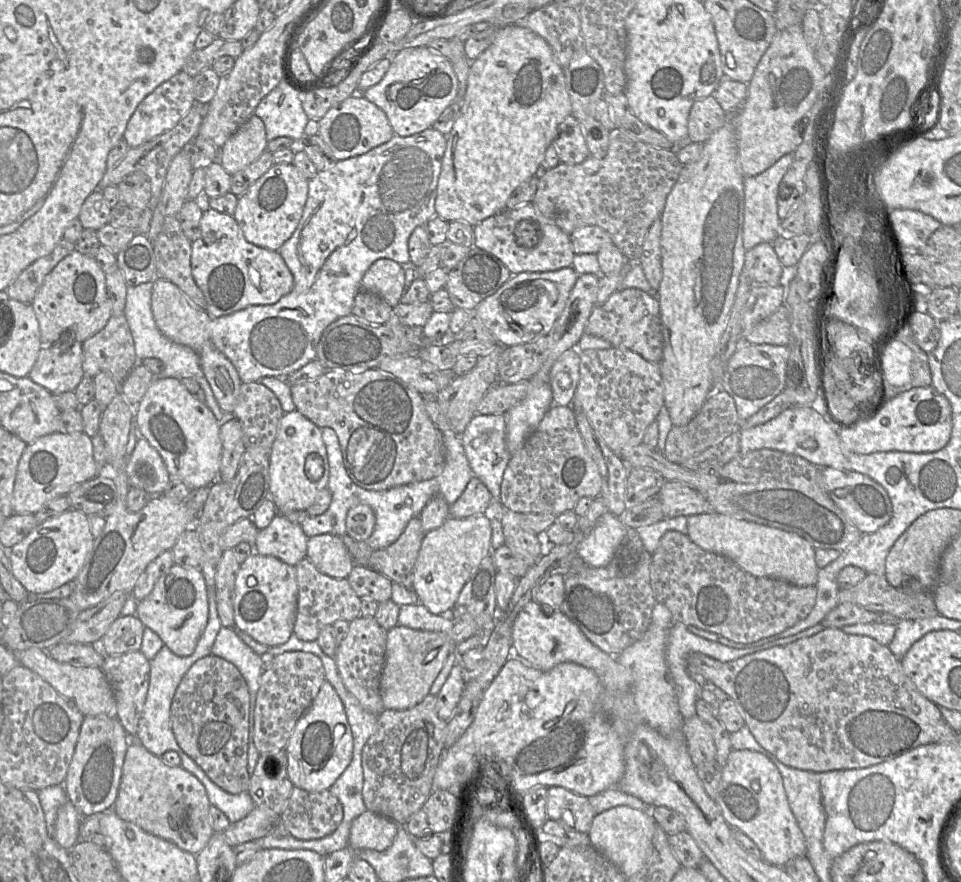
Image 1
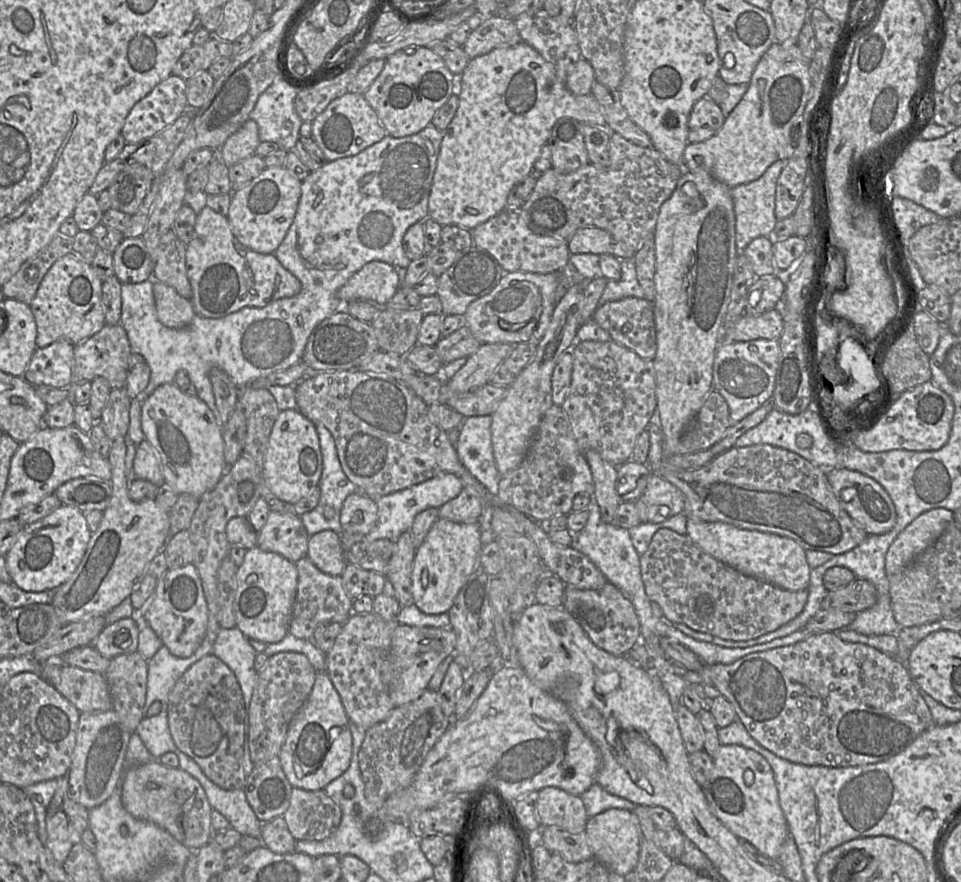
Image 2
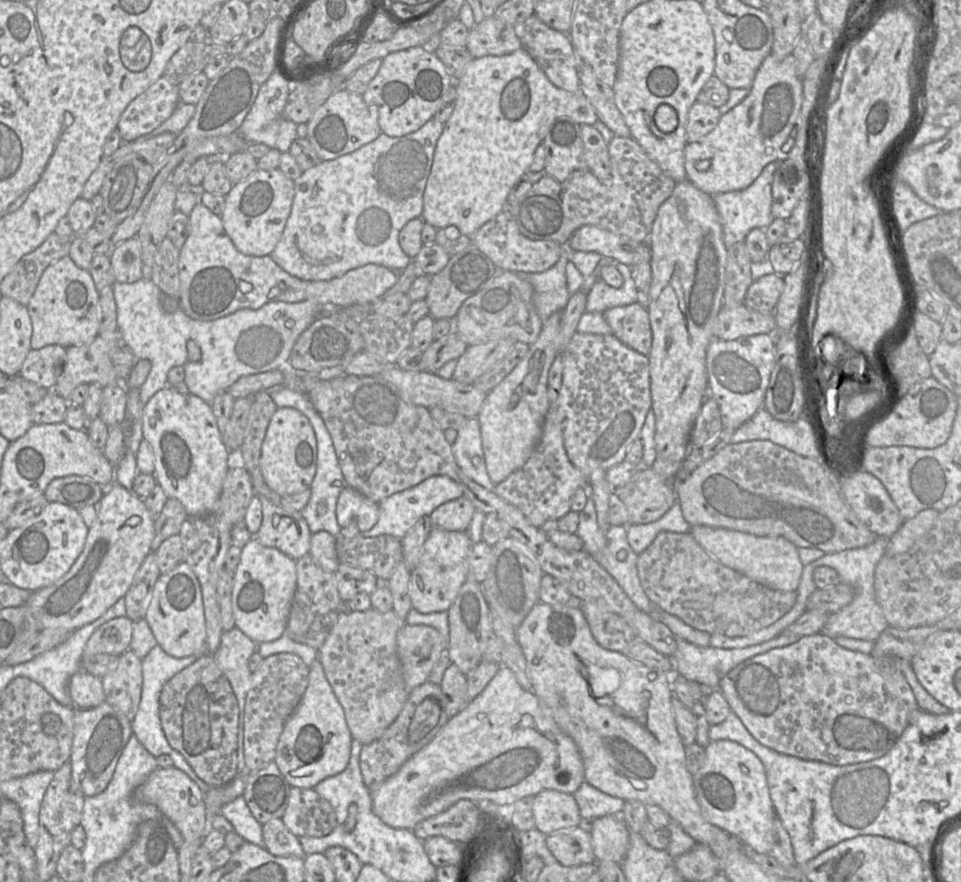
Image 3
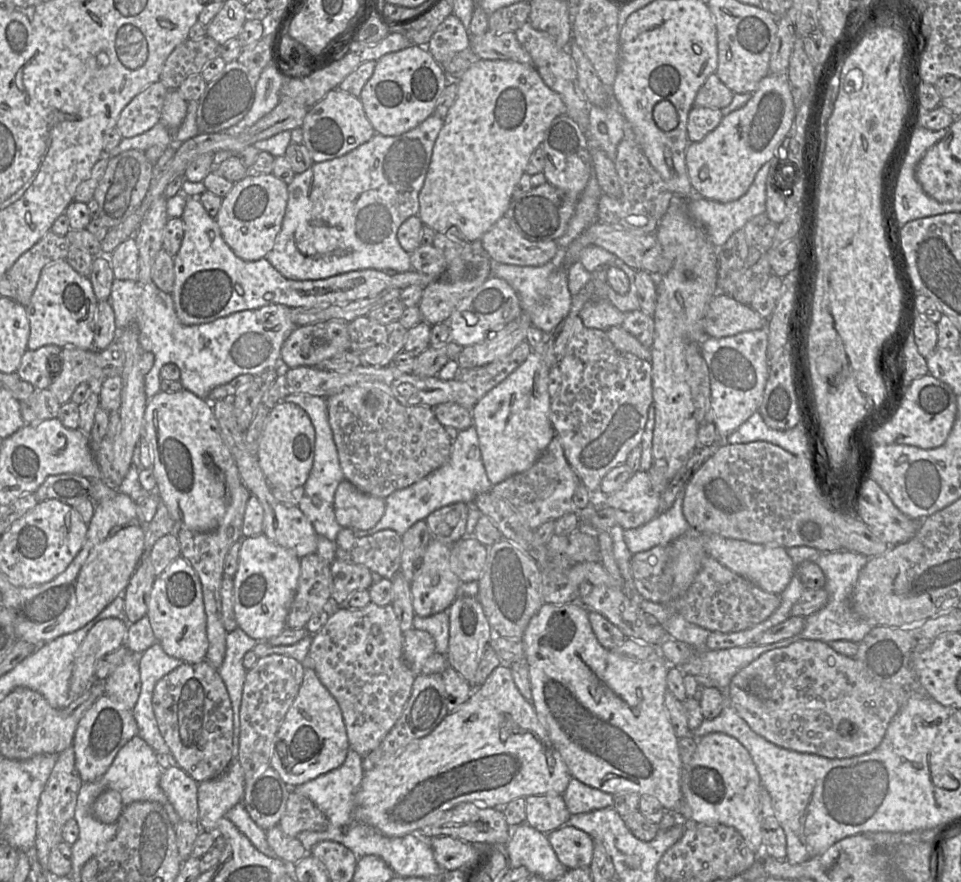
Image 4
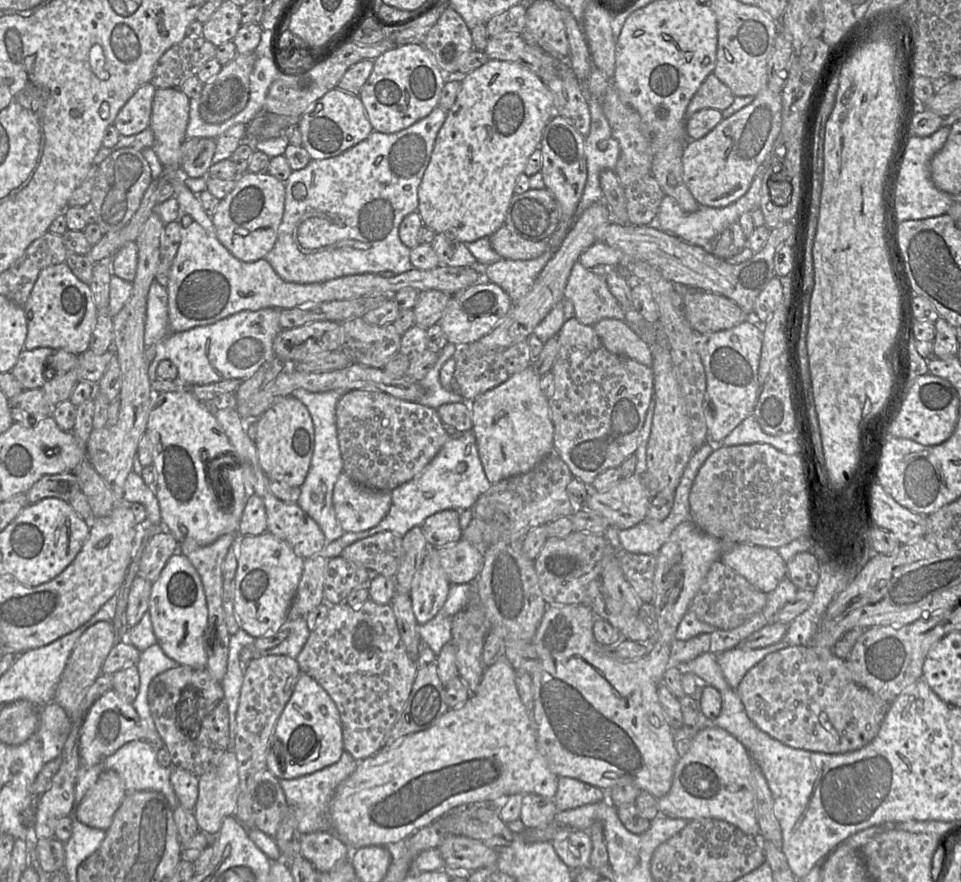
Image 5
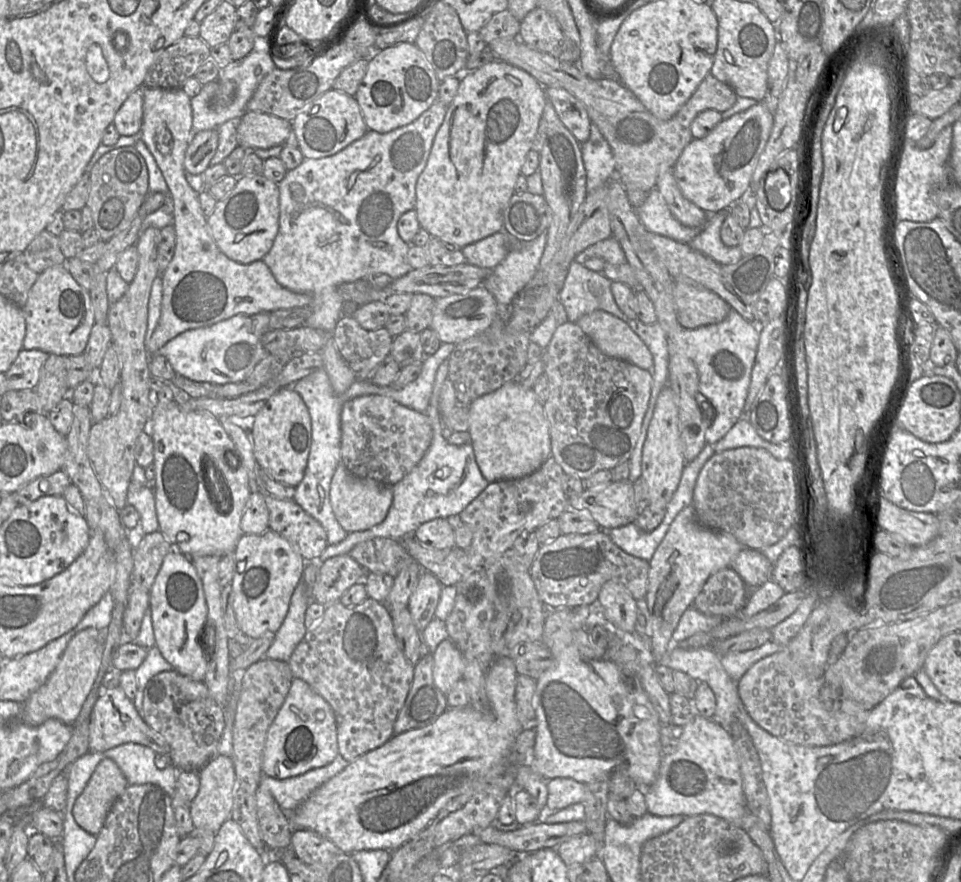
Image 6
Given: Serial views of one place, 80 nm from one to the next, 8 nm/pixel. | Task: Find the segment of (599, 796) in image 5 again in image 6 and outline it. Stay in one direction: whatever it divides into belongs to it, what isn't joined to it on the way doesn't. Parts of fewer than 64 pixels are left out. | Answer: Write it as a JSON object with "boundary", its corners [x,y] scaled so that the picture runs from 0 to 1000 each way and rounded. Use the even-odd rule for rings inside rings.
{"boundary":[[[578,881],[569,884],[570,905],[567,921],[579,921],[604,910],[609,902],[609,888],[595,882]]]}

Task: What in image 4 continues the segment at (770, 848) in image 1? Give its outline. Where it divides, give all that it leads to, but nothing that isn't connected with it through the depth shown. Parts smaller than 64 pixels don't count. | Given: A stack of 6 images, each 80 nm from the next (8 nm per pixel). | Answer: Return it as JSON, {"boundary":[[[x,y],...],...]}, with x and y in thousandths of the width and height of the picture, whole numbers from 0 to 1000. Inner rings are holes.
{"boundary":[[[749,830],[730,834],[725,841],[720,862],[711,868],[711,908],[706,918],[707,927],[718,933],[763,938],[783,965],[792,968],[794,947],[790,930],[790,901],[794,892],[781,856],[768,839]]]}

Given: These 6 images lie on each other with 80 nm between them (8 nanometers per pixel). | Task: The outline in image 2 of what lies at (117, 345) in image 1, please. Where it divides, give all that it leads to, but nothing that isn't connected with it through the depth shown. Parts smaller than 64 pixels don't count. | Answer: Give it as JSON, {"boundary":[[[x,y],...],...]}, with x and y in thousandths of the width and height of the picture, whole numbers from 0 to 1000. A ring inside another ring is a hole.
{"boundary":[[[125,366],[108,368],[100,379],[77,392],[74,438],[96,433],[101,427],[107,427],[112,432],[117,441],[129,440],[136,400],[135,389],[128,370]]]}

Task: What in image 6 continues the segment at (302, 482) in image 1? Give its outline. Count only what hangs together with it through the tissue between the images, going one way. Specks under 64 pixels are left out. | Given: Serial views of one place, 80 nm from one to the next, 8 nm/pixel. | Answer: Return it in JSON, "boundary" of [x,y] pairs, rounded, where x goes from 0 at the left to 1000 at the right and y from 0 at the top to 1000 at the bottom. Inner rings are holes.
{"boundary":[[[304,439],[290,441],[260,480],[260,498],[270,529],[285,544],[308,552],[316,541],[325,499],[324,474],[313,449]]]}

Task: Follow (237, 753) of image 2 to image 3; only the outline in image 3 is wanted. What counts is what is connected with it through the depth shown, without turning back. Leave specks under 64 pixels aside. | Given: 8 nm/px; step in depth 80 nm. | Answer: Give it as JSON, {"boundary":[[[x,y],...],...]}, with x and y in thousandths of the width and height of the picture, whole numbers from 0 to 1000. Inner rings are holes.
{"boundary":[[[222,743],[208,744],[170,778],[165,810],[176,845],[189,855],[210,885],[219,892],[234,891],[248,879],[249,800]]]}

